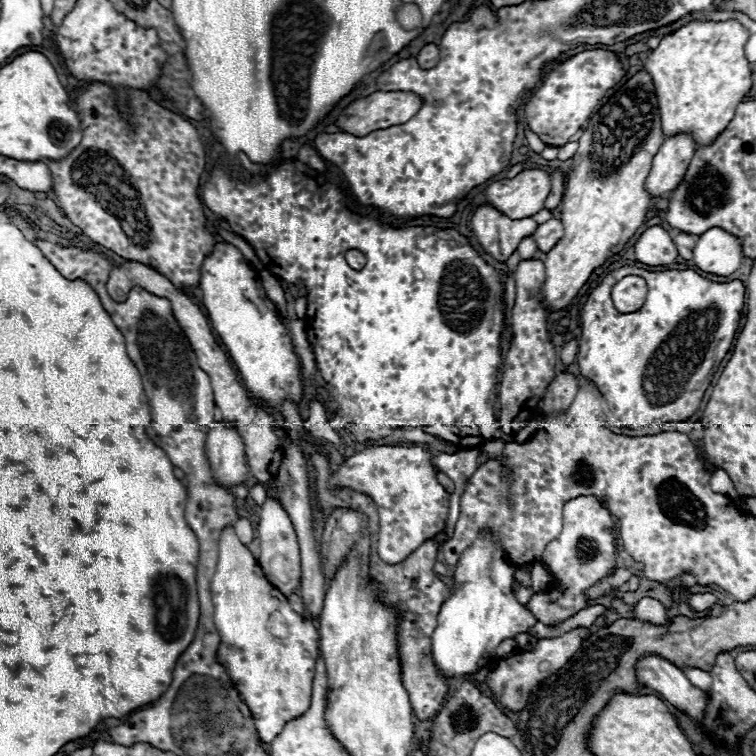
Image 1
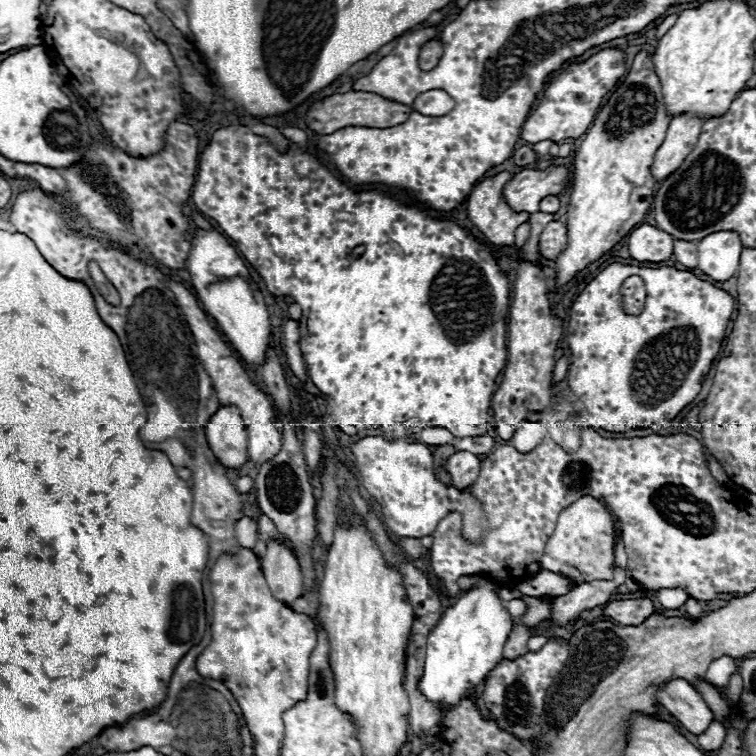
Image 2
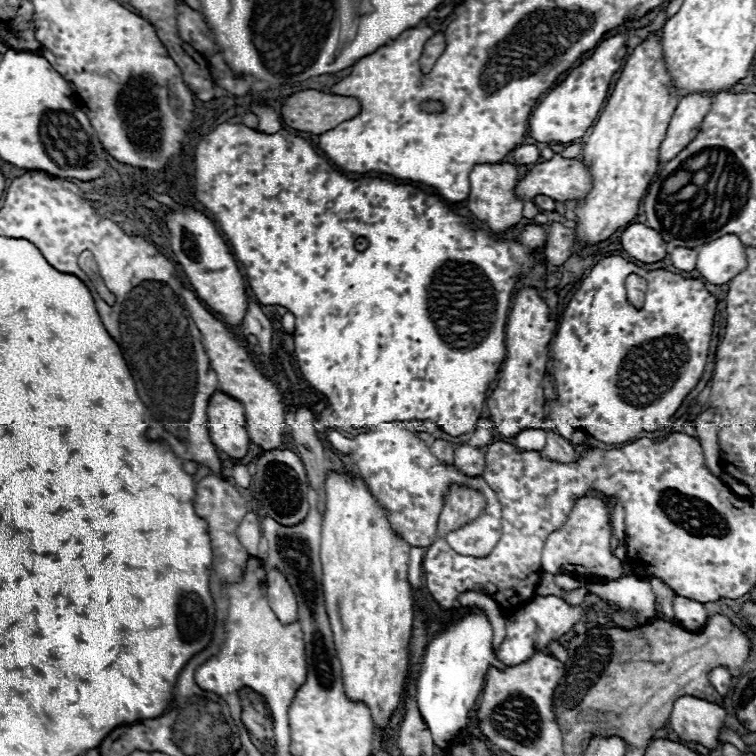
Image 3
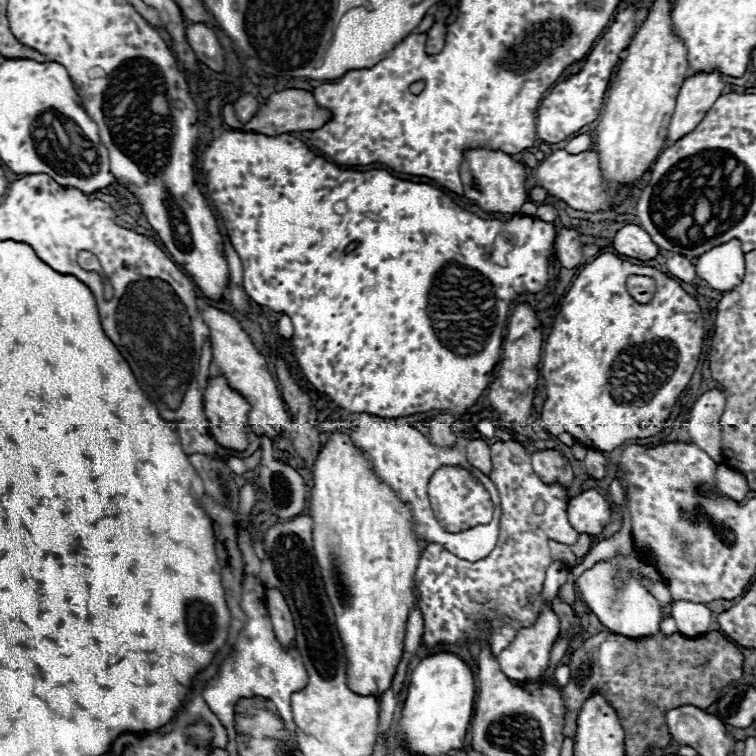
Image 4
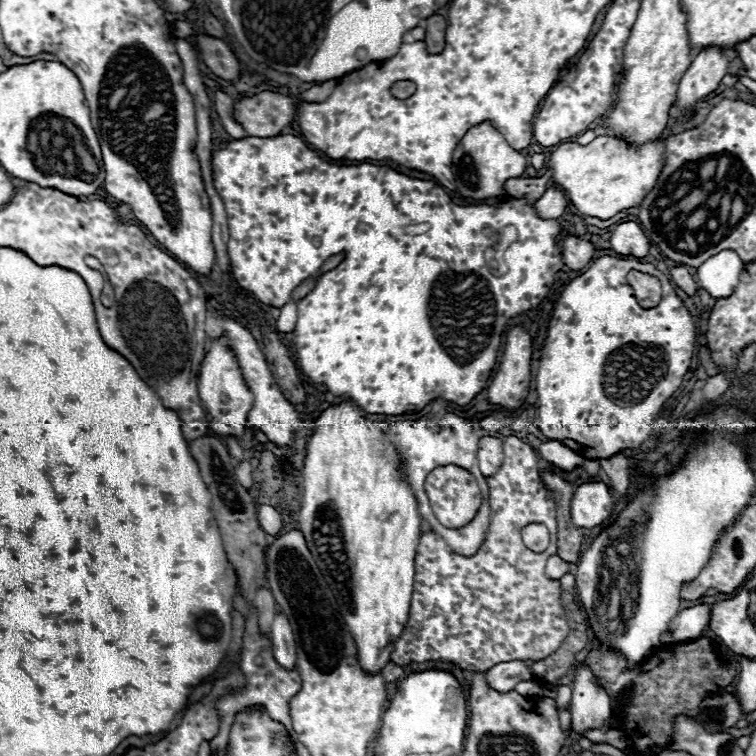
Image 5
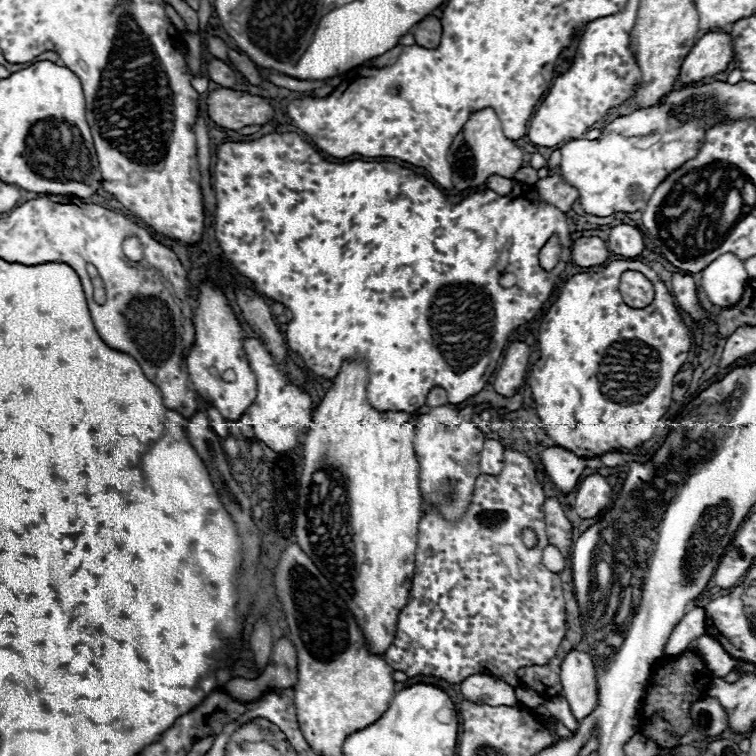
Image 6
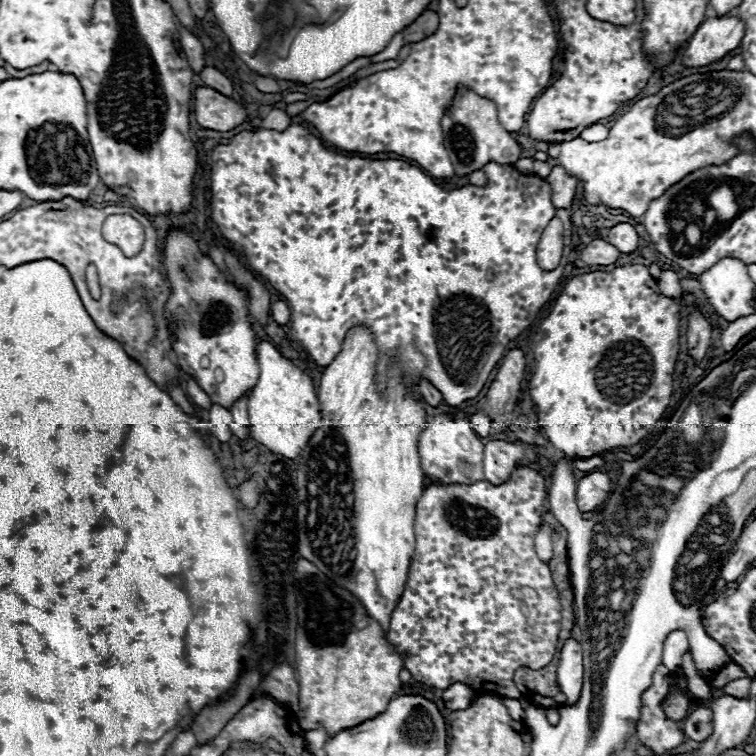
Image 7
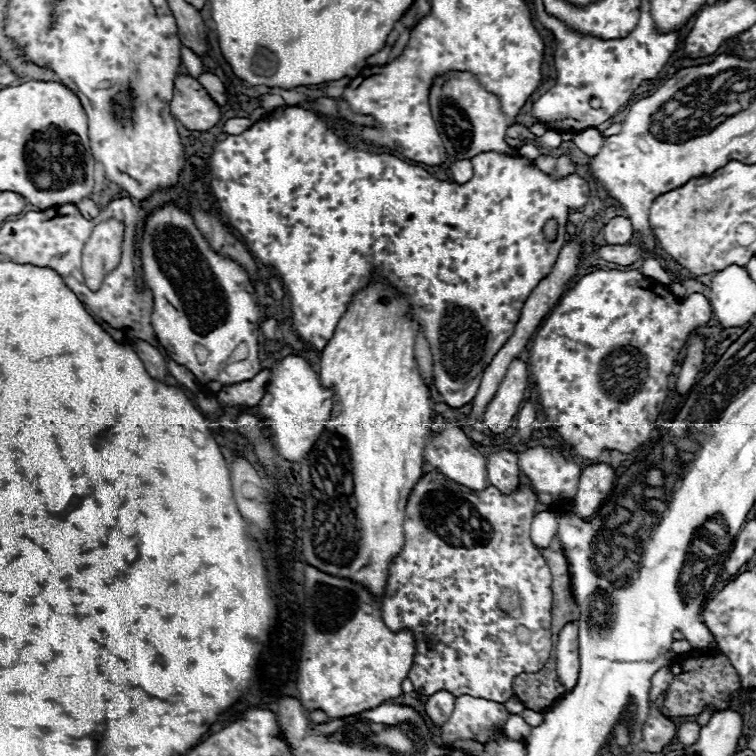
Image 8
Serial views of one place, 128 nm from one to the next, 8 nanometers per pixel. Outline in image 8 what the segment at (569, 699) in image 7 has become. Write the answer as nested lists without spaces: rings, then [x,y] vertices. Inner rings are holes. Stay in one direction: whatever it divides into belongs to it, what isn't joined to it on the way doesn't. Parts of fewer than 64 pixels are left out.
[[[570,622],[566,624],[556,642],[556,670],[558,670],[558,680],[562,680],[564,688],[570,692],[576,682],[578,682],[578,672],[580,672],[580,658],[578,658],[578,624]]]

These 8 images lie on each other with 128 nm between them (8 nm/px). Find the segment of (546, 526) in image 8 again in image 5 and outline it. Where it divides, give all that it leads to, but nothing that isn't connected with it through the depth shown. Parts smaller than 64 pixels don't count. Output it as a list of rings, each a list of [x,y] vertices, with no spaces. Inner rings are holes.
[[[558,554],[550,556],[546,562],[546,576],[550,576],[552,580],[560,580],[568,570],[570,570],[570,564],[564,562]]]

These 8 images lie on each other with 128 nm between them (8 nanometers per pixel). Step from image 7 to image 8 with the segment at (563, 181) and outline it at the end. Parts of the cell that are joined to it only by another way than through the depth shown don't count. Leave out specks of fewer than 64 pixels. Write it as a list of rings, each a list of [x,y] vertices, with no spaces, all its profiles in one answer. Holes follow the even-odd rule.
[[[564,154],[564,156],[560,156],[560,158],[556,160],[556,168],[554,168],[554,172],[552,172],[550,176],[556,178],[556,180],[560,180],[560,178],[566,178],[566,176],[570,176],[570,174],[574,174],[574,172],[576,172],[576,166],[572,164],[570,156]]]

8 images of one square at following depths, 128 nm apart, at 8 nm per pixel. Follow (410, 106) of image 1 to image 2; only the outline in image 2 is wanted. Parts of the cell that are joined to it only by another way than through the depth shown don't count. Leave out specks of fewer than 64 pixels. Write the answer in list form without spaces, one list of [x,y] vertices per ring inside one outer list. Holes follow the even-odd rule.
[[[348,92],[348,94],[334,94],[316,102],[308,110],[308,126],[318,134],[332,134],[346,126],[366,126],[366,128],[388,128],[408,120],[412,108],[394,100],[386,100],[372,92]]]

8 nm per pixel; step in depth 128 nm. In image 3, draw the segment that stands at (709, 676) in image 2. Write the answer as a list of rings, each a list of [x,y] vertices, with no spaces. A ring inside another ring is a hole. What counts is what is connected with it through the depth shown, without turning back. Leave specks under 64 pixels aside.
[[[718,666],[718,668],[714,668],[714,670],[710,670],[710,682],[712,682],[712,686],[720,692],[720,694],[726,694],[728,690],[730,690],[730,686],[732,686],[732,674],[728,672],[728,668],[722,668],[722,666]]]

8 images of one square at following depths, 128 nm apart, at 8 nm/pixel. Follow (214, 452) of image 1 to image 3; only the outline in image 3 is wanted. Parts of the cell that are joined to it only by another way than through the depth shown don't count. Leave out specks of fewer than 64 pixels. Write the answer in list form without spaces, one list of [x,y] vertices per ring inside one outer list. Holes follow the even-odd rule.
[[[220,390],[212,394],[208,410],[208,432],[210,440],[214,440],[214,446],[228,454],[230,458],[244,458],[250,446],[246,422],[244,422],[244,406],[222,394]]]

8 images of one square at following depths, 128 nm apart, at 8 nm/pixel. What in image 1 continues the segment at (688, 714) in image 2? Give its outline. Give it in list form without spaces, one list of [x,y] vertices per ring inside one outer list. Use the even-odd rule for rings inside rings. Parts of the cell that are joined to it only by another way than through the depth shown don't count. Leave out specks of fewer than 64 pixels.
[[[644,654],[636,664],[636,676],[640,684],[656,690],[664,700],[678,710],[700,720],[706,710],[706,694],[690,684],[686,674],[658,654]]]

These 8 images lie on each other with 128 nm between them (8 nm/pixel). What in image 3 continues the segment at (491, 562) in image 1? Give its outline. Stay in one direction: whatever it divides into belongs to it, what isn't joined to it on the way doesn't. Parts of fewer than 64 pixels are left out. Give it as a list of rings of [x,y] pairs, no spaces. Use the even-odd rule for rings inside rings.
[[[468,608],[460,620],[436,634],[426,648],[416,682],[416,700],[418,710],[432,732],[432,740],[440,748],[446,748],[454,738],[462,736],[468,714],[482,692],[488,668],[500,664],[492,650],[492,636],[492,624],[486,614],[478,608]]]

